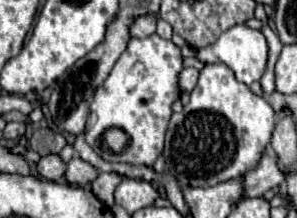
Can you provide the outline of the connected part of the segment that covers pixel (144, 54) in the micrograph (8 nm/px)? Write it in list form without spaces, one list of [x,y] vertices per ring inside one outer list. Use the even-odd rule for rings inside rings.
[[[157,34],[143,40],[131,38],[127,50],[113,66],[109,78],[97,88],[91,102],[91,112],[85,126],[87,144],[107,162],[129,162],[153,166],[163,150],[167,124],[171,118],[171,104],[179,98],[177,74],[183,70],[181,50]],[[109,128],[119,128],[127,134],[127,144],[121,152],[113,152],[105,140]]]

